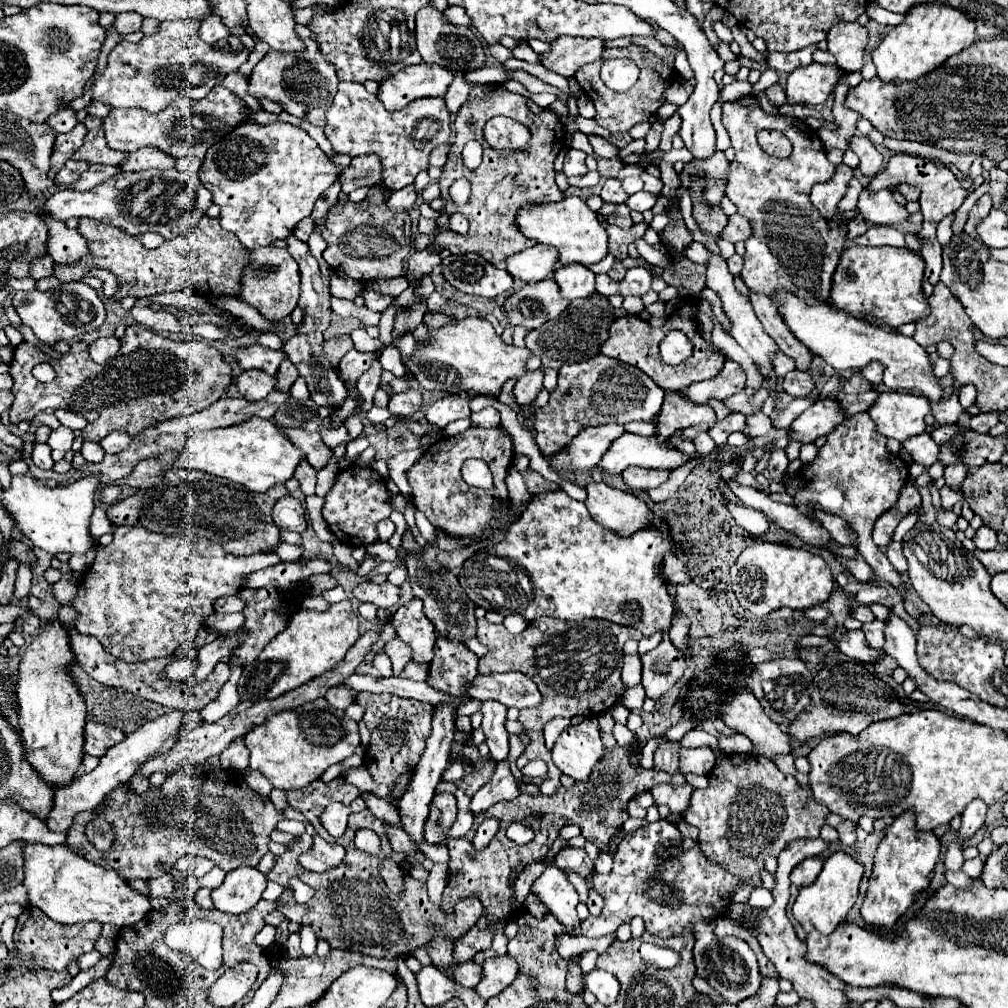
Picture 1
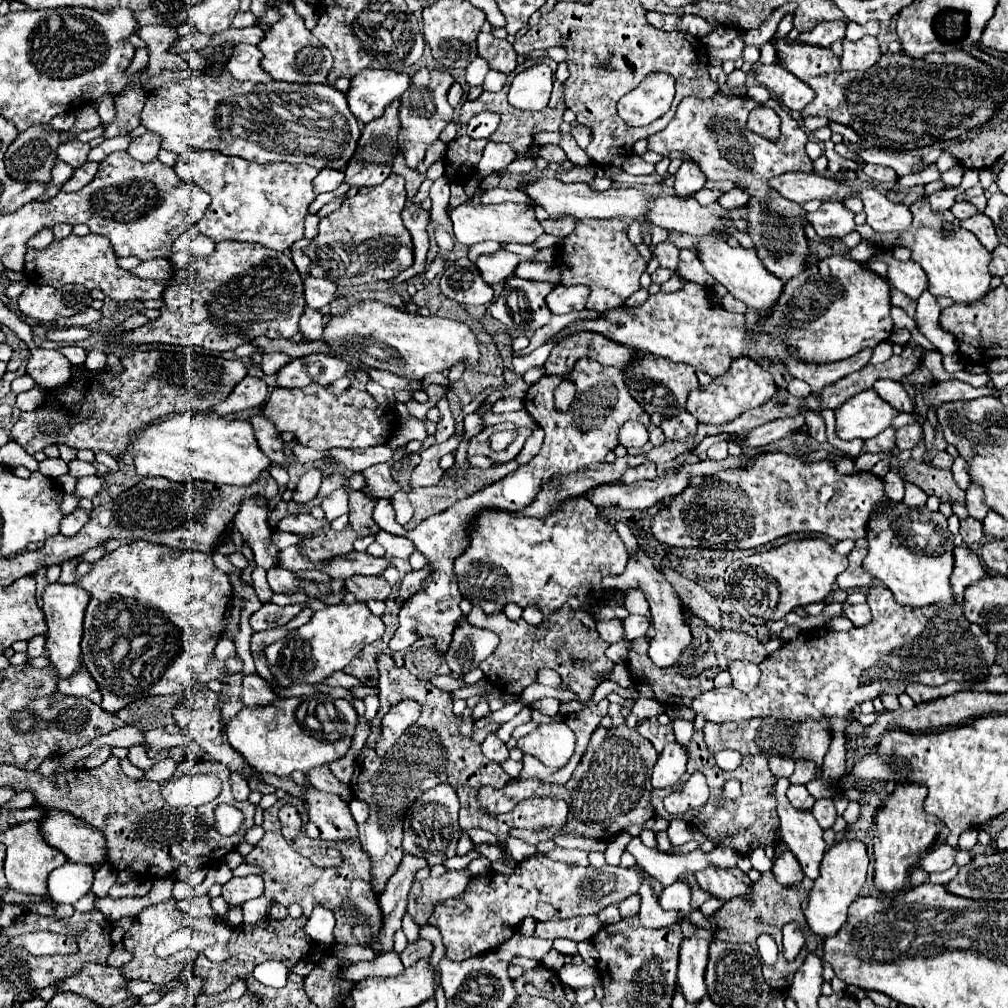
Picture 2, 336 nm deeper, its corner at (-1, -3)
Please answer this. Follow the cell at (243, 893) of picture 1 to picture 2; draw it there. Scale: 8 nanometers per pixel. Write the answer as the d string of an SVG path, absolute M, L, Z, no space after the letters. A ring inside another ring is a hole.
M251 874L251 876L243 876L243 878L231 878L225 886L223 886L223 898L229 906L241 906L243 902L251 900L251 898L259 898L265 890L265 882L261 876Z

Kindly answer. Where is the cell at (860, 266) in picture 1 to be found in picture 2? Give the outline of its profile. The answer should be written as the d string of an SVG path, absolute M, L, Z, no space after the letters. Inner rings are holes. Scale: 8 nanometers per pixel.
M843 254L829 256L825 260L817 260L815 264L805 268L803 274L791 278L777 306L769 312L769 318L761 326L755 328L755 350L759 358L765 360L785 360L785 344L797 348L797 356L805 362L837 362L849 358L865 348L875 348L879 342L887 340L893 332L891 320L891 286L887 278L881 278L877 272L869 270L865 264L855 262Z

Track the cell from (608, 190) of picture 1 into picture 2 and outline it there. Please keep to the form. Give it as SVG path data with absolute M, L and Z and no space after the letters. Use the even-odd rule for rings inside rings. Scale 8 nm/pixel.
M585 218L577 222L577 228L565 238L563 254L557 258L557 266L563 270L561 284L585 284L591 288L587 308L605 312L613 306L625 304L625 300L639 290L639 278L647 268L647 262L637 252L637 246L627 238L627 222L621 218Z

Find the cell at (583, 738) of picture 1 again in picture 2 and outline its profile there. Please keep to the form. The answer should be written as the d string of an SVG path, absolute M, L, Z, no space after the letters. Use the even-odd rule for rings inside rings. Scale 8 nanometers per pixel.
M565 722L541 724L537 730L523 736L517 746L545 766L563 768L575 752L575 734Z

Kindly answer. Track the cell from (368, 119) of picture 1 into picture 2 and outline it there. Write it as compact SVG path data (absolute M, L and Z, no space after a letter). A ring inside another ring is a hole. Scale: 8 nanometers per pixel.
M419 70L413 76L413 86L401 96L399 148L401 148L401 154L405 156L407 166L413 170L417 170L417 164L423 162L427 146L435 142L441 130L453 120L454 110L447 102L447 90L451 88L453 82L455 82L453 76L445 70Z

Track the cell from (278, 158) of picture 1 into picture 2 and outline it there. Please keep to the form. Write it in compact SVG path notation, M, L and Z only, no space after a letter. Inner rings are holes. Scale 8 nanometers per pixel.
M195 150L177 156L173 170L181 180L199 186L211 196L211 204L205 216L197 222L197 228L215 242L259 242L265 248L283 252L295 240L303 238L303 218L315 198L311 182L319 174L317 168L289 162L257 164L215 150Z

